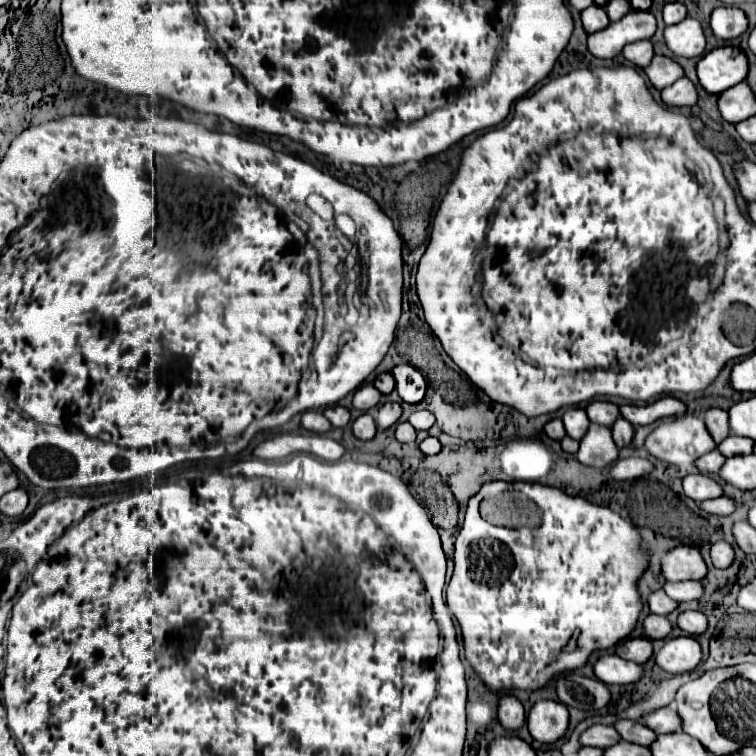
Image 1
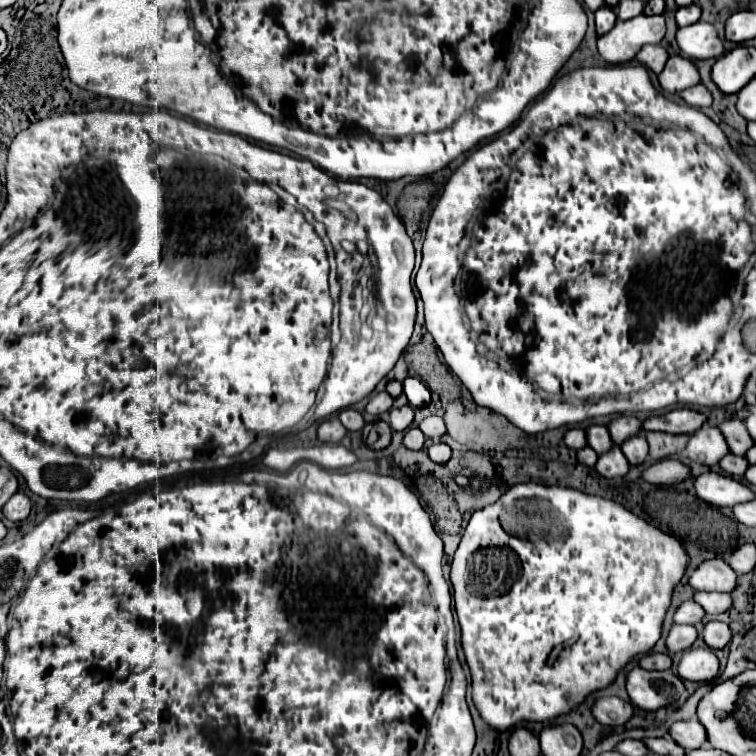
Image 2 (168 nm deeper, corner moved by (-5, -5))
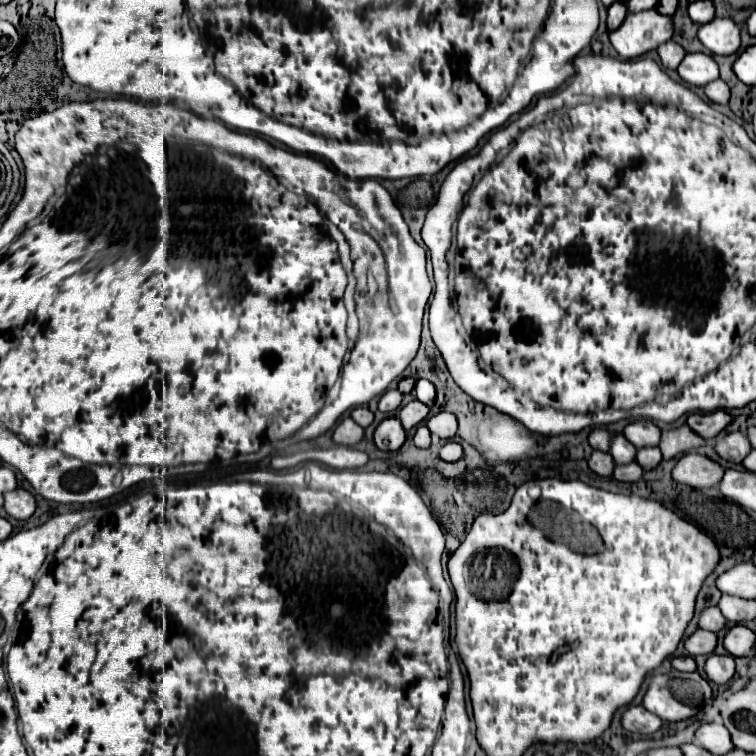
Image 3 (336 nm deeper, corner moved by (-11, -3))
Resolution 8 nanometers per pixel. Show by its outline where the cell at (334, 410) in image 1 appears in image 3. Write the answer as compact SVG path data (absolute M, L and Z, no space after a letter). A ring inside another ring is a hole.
M360 406L360 408L354 408L354 410L352 410L352 420L354 420L356 424L360 424L362 428L366 428L366 426L372 424L374 416L372 416L372 412L370 412L366 406Z

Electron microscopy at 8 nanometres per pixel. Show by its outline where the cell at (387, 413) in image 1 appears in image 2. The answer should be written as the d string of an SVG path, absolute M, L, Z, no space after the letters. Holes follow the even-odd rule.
M408 404L408 406L402 406L398 410L390 410L390 416L388 416L388 422L392 426L392 430L406 430L410 428L414 420L414 408Z

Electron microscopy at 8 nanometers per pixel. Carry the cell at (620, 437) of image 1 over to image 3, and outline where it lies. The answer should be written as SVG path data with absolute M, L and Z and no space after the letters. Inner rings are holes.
M648 446L648 448L638 448L636 452L636 462L644 468L644 470L652 470L658 462L662 460L662 454L656 446Z

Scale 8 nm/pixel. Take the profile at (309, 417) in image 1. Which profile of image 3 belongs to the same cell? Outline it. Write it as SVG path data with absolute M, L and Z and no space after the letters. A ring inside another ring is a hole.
M344 418L332 432L332 440L336 444L344 444L344 446L354 446L362 440L364 436L364 428L358 426L352 418Z

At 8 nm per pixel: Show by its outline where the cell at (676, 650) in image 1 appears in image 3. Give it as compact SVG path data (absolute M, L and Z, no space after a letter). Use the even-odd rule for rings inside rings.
M710 654L704 664L704 672L706 672L708 680L712 680L716 684L726 684L734 676L734 658Z

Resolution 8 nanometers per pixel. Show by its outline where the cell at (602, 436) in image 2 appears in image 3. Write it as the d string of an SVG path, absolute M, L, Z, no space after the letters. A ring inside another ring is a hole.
M614 434L610 440L610 454L616 464L628 464L628 460L634 460L636 448L632 444L628 444L628 440L624 442L622 434Z

